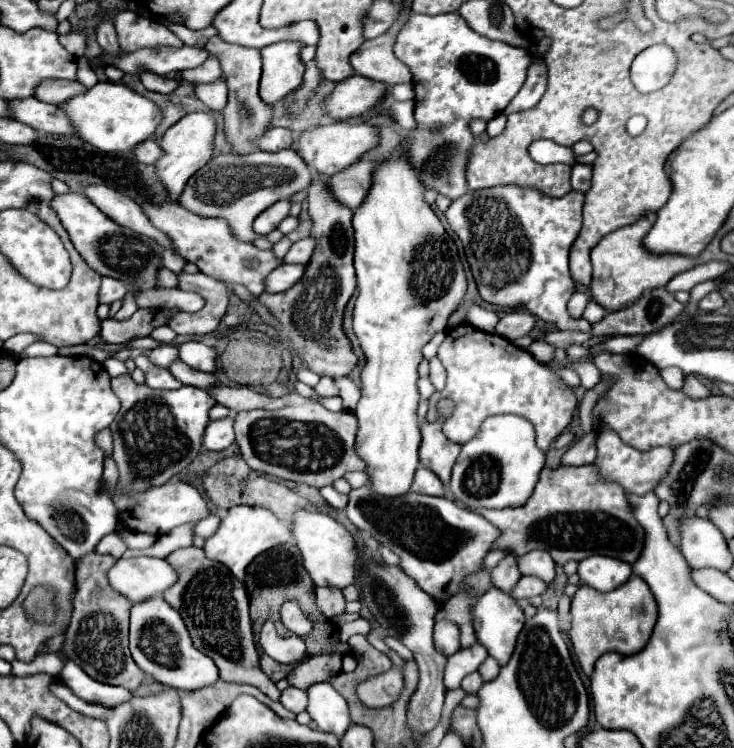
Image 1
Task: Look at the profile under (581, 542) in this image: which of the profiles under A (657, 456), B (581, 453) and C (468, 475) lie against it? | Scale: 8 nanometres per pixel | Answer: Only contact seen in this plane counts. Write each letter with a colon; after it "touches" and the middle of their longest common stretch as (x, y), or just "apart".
A: touches (609, 480)
B: touches (576, 465)
C: touches (514, 506)

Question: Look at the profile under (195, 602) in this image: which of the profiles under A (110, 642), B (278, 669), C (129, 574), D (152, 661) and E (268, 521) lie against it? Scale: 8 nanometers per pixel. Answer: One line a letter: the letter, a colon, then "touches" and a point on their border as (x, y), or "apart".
A: apart
B: touches (260, 664)
C: touches (175, 581)
D: touches (191, 637)
E: touches (223, 564)

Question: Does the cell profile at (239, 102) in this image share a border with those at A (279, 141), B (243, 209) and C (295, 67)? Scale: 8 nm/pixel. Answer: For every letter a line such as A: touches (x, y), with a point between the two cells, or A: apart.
A: touches (260, 136)
B: touches (243, 153)
C: touches (259, 81)

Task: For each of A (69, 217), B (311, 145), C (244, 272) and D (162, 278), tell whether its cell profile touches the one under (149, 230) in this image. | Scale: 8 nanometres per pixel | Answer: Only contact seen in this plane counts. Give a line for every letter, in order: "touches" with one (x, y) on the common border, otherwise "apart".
A: touches (118, 224)
B: apart
C: touches (157, 227)
D: apart

